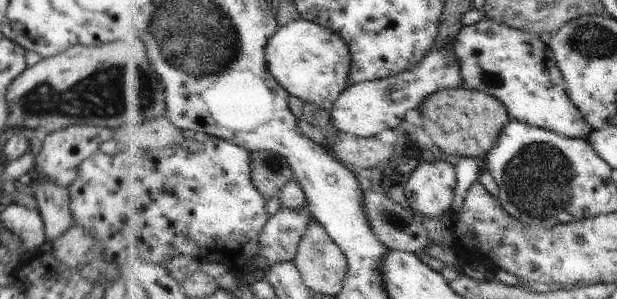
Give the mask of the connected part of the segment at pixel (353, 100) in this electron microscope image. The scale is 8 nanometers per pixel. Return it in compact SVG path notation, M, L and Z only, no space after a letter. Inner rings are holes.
M454 44L454 47L432 50L421 64L412 67L410 71L382 81L350 85L332 112L334 124L342 131L360 137L376 137L386 129L396 130L405 122L408 110L421 108L432 94L440 90L464 86L465 76L462 68Z

